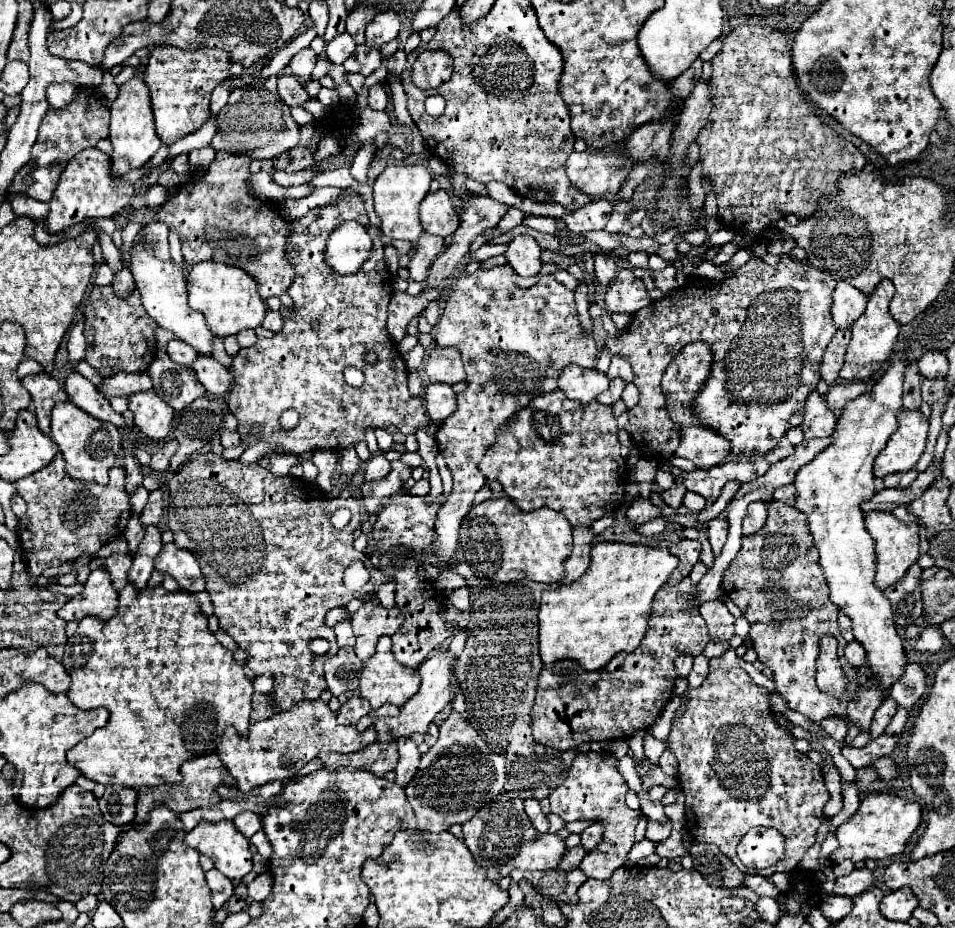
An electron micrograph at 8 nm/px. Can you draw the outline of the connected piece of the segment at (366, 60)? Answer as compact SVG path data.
M368 44L356 46L354 54L344 62L346 72L358 72L362 76L370 76L374 70L378 70L382 64L382 54L376 48L370 48Z

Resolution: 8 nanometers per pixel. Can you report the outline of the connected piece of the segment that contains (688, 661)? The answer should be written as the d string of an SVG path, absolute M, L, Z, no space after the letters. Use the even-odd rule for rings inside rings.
M678 656L674 666L676 666L676 674L680 678L686 678L690 674L690 670L692 670L692 656Z

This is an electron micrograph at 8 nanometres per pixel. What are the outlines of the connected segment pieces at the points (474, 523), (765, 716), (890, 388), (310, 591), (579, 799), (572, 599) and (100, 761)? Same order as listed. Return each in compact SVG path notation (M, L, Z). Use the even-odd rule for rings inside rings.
M508 496L490 498L474 506L462 520L460 548L478 578L512 582L518 580L512 576L520 576L552 584L562 580L562 562L572 548L572 526L562 512L550 508L522 512Z
M740 668L730 672L716 670L706 680L688 692L688 704L678 722L674 722L666 744L678 758L678 784L686 796L686 828L694 842L716 844L743 873L746 867L736 856L740 838L756 826L772 826L786 836L786 858L773 867L757 873L769 877L775 872L791 872L798 866L802 852L814 844L818 826L822 824L822 808L830 798L822 770L794 748L794 736L790 730L774 720L768 690L752 684L748 674Z
M900 356L870 394L852 400L852 404L842 410L830 448L820 452L810 464L802 466L794 480L794 508L808 516L808 526L820 552L820 566L830 588L830 600L852 618L854 636L866 648L872 676L880 678L882 688L890 688L890 684L902 676L906 652L896 632L890 600L886 600L884 592L874 584L874 546L872 536L864 528L864 512L860 510L860 502L872 498L874 458L886 446L890 434L898 428L896 414L902 408L904 368L906 362Z
M194 454L168 482L168 490L168 528L174 534L174 542L176 546L190 550L194 556L198 552L210 552L210 560L206 560L206 556L196 556L196 560L206 578L206 592L210 592L212 596L214 614L220 620L220 628L226 630L248 654L248 668L256 676L272 672L274 688L268 694L272 704L278 710L286 710L300 700L320 698L320 692L326 688L326 682L322 680L322 666L330 654L338 652L334 628L328 628L324 624L326 612L336 606L346 606L350 600L362 598L382 584L390 582L384 570L372 570L368 554L358 552L352 546L352 532L360 526L362 520L362 500L352 496L348 486L340 490L338 498L324 498L324 494L304 478L270 476L270 472L266 472L257 463L246 466L236 460L226 462L214 454ZM338 508L351 510L351 520L344 530L336 530L330 524L332 512ZM250 536L258 536L258 556L262 556L262 568L258 568L258 576L254 576L250 584L226 584L226 580L218 576L218 552L222 552L222 556L230 556L230 552L246 548L246 544L250 544ZM356 560L366 564L366 568L370 570L370 580L360 592L350 592L344 586L342 578L344 570ZM316 638L324 638L330 642L328 654L318 656L310 652L308 644Z
M576 752L564 784L554 788L548 796L550 810L562 820L596 820L604 826L602 842L580 862L580 870L588 878L608 880L616 868L624 866L626 854L634 844L634 828L640 820L640 812L626 806L626 792L628 786L616 764L604 764L600 752Z
M598 542L592 546L590 568L576 584L560 588L558 594L544 594L540 602L540 656L546 668L556 660L574 658L586 670L598 670L612 660L618 652L634 652L650 628L650 610L656 590L668 582L678 558L666 546L644 546L624 542Z
M126 584L120 590L120 602L118 602L116 616L112 616L110 620L102 620L102 618L96 618L96 616L86 616L84 620L80 620L74 636L68 638L62 664L72 678L72 684L68 688L68 698L76 708L82 708L82 710L84 708L108 708L110 710L108 724L104 728L94 730L88 738L84 738L74 748L70 748L68 756L66 756L68 762L72 766L76 766L84 776L88 776L90 780L100 782L104 786L114 784L114 786L126 786L126 788L140 788L140 786L158 786L158 784L166 784L166 782L180 782L182 780L180 764L184 760L190 760L190 758L196 758L196 756L206 756L206 754L214 752L226 726L234 726L240 736L246 736L246 732L248 732L248 718L250 718L250 712L252 712L252 706L250 706L250 702L252 702L252 680L246 678L242 666L232 658L232 652L216 640L214 632L210 632L208 618L202 614L200 604L196 600L196 594L190 594L190 592L184 592L184 590L166 592L164 586L156 586L152 590L148 590L148 588L138 590L134 584Z

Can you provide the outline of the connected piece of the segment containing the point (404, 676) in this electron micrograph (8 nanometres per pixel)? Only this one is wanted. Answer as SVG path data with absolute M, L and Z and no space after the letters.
M382 636L378 640L376 654L364 662L364 668L360 674L360 698L368 700L372 708L380 708L386 702L402 706L410 696L414 696L414 692L418 692L418 684L420 684L418 672L394 660L390 650L390 636Z

